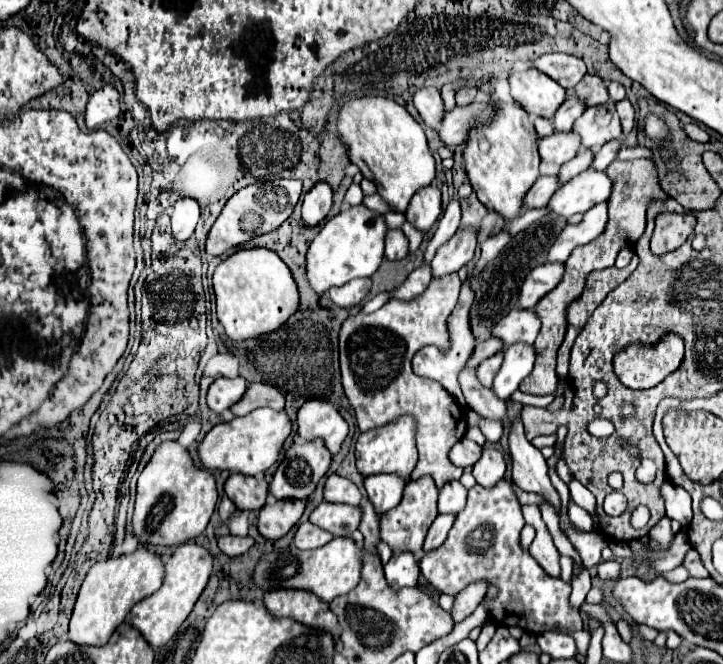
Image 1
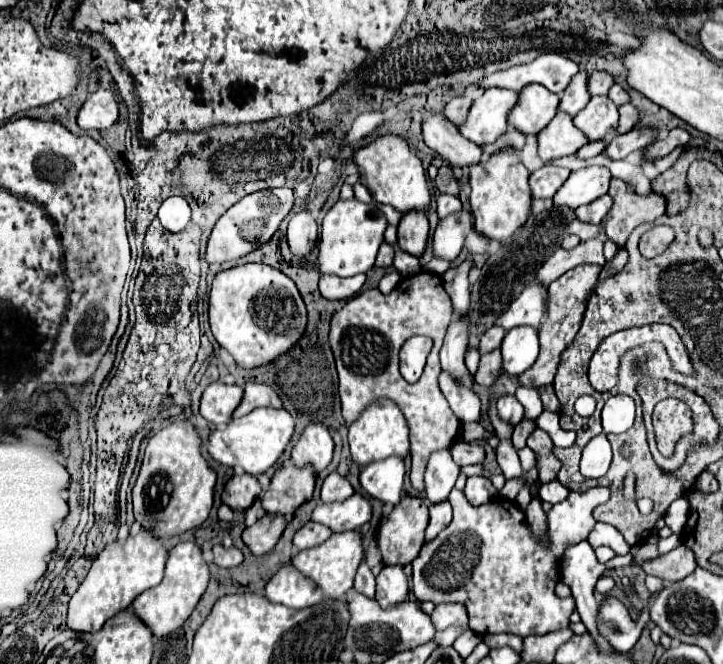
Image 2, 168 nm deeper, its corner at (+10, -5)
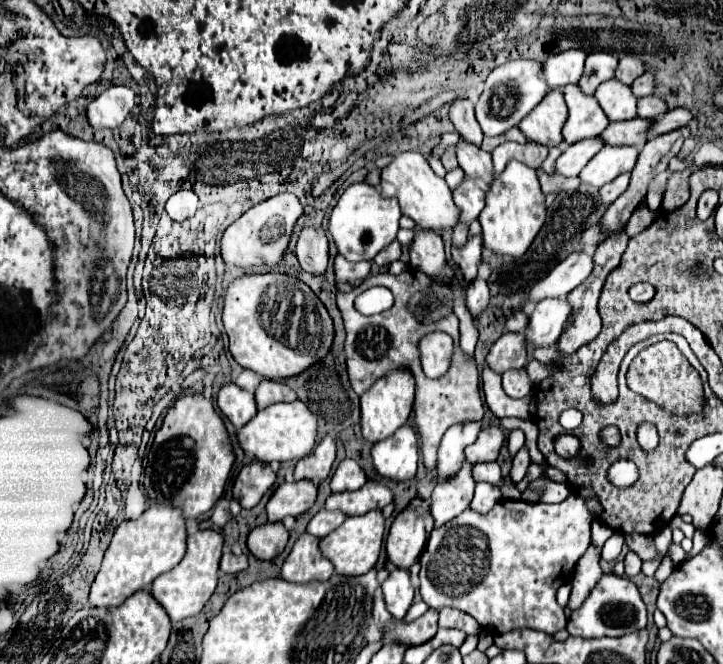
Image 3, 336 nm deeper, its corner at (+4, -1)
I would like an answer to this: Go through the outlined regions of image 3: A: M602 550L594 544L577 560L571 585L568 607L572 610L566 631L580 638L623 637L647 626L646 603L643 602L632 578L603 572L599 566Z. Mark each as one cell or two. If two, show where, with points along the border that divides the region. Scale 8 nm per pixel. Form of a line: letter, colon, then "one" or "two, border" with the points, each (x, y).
A: two, border (603, 572), (590, 589), (591, 591), (587, 597), (572, 610)

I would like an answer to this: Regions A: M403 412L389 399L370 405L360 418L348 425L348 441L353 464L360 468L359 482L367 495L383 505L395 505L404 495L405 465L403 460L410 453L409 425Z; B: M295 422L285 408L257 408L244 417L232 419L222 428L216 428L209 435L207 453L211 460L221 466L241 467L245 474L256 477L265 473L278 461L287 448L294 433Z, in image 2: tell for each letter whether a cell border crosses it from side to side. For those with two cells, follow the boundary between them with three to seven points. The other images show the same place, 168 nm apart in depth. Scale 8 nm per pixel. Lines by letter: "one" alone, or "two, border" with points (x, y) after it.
A: two, border (403, 459), (392, 455), (360, 468)
B: one

